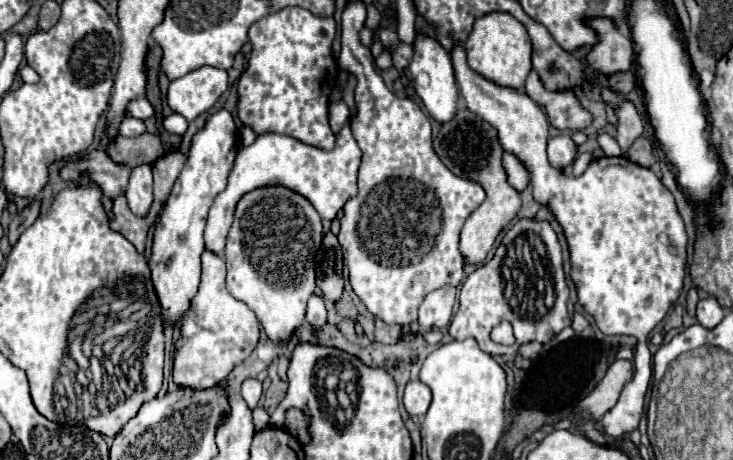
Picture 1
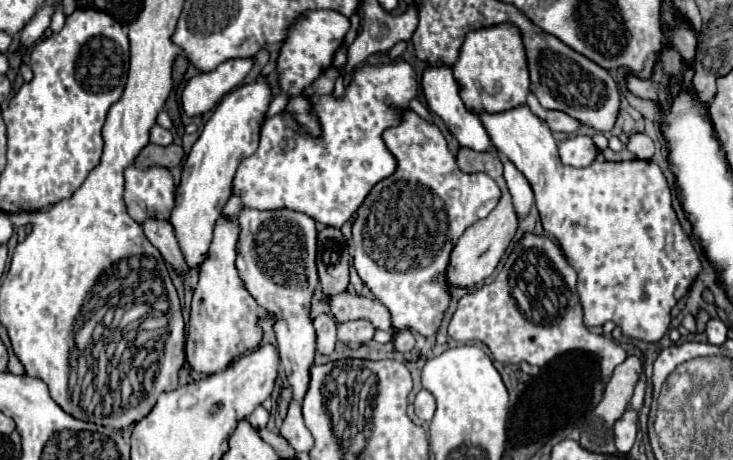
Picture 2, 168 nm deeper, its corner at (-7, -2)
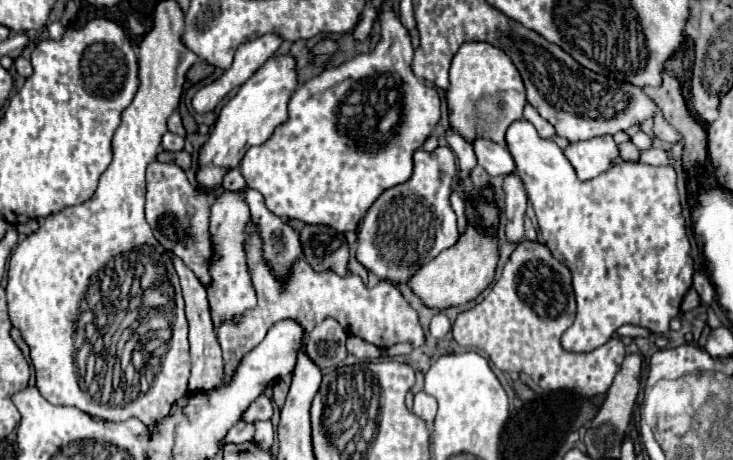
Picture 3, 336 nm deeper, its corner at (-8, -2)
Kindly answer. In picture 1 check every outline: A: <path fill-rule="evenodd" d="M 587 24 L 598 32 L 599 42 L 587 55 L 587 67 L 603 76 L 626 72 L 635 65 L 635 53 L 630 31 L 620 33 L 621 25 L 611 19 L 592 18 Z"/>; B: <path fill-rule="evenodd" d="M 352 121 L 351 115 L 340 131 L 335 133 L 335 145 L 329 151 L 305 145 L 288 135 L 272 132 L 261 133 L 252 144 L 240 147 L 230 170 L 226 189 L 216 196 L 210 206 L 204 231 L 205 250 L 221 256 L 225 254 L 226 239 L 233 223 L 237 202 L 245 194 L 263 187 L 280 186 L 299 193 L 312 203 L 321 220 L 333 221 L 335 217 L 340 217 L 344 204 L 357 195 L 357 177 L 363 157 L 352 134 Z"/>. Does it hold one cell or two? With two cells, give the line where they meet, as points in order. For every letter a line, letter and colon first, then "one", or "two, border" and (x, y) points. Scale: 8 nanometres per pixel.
A: one
B: one

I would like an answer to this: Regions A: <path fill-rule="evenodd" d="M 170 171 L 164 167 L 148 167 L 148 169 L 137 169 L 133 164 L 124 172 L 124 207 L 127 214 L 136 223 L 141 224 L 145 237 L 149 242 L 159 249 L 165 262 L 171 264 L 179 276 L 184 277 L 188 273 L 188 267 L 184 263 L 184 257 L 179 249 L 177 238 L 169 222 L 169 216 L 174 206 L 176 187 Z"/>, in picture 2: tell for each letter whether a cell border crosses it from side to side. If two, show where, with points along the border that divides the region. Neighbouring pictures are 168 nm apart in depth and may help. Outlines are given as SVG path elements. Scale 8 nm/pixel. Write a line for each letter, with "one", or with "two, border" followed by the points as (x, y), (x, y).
A: two, border (167, 220), (162, 217), (149, 217), (142, 224)

